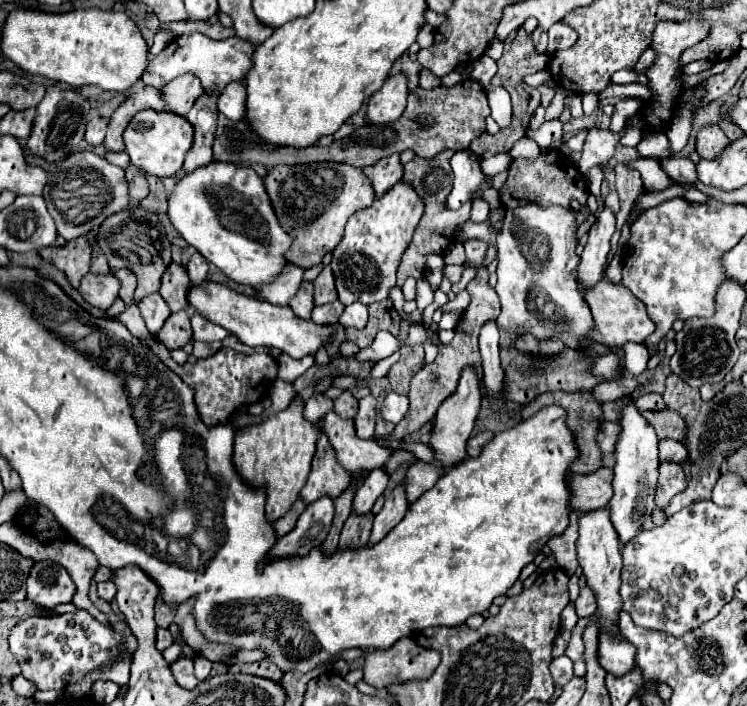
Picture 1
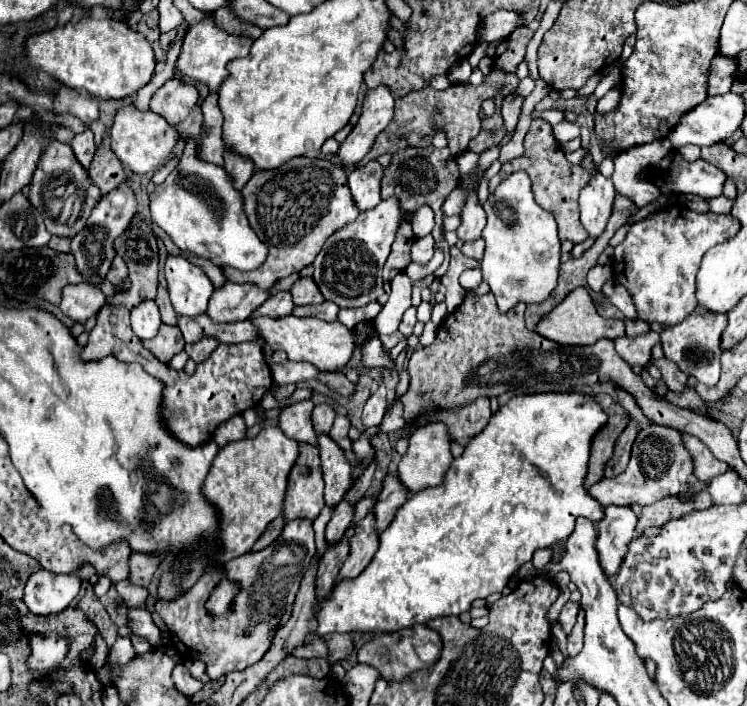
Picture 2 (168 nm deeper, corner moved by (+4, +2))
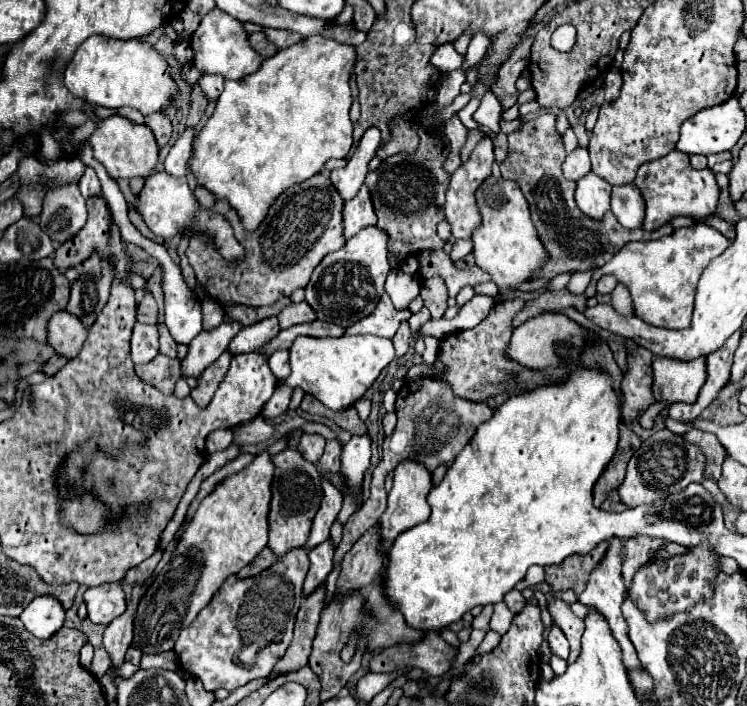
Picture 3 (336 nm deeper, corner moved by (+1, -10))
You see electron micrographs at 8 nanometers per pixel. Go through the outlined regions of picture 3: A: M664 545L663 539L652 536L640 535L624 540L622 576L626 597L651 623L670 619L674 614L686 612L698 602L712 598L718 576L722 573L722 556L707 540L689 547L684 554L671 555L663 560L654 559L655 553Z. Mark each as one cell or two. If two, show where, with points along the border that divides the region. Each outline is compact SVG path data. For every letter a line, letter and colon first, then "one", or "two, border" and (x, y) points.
A: two, border (653, 559), (643, 563), (634, 572), (629, 582), (629, 587), (626, 589)

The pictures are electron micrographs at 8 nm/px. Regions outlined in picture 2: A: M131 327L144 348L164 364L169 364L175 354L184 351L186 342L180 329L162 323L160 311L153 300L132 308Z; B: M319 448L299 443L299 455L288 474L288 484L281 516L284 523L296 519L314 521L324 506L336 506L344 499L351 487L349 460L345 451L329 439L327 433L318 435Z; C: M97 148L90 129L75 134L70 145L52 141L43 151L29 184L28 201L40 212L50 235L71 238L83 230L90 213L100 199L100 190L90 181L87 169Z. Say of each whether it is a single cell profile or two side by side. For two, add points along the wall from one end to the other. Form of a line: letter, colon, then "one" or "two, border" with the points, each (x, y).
A: two, border (163, 323), (154, 335), (142, 341)
B: two, border (318, 448), (324, 485), (322, 494), (325, 505)
C: two, border (70, 145), (73, 155), (86, 169)

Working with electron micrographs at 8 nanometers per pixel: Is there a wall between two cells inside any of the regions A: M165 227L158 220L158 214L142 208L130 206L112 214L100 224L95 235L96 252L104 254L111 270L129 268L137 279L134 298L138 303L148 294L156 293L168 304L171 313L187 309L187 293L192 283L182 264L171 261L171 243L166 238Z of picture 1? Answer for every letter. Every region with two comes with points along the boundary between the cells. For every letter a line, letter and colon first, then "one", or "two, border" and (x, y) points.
A: two, border (171, 261), (160, 276), (158, 290)

